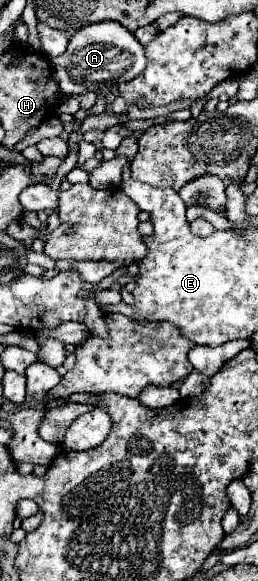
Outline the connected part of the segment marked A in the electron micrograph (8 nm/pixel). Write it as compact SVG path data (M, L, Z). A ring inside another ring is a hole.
M110 20L110 22L94 22L78 28L70 38L66 52L58 58L52 58L50 62L62 92L66 96L78 96L88 90L98 92L102 88L114 86L114 82L122 84L136 78L136 74L140 74L146 66L146 56L136 36L118 22Z

